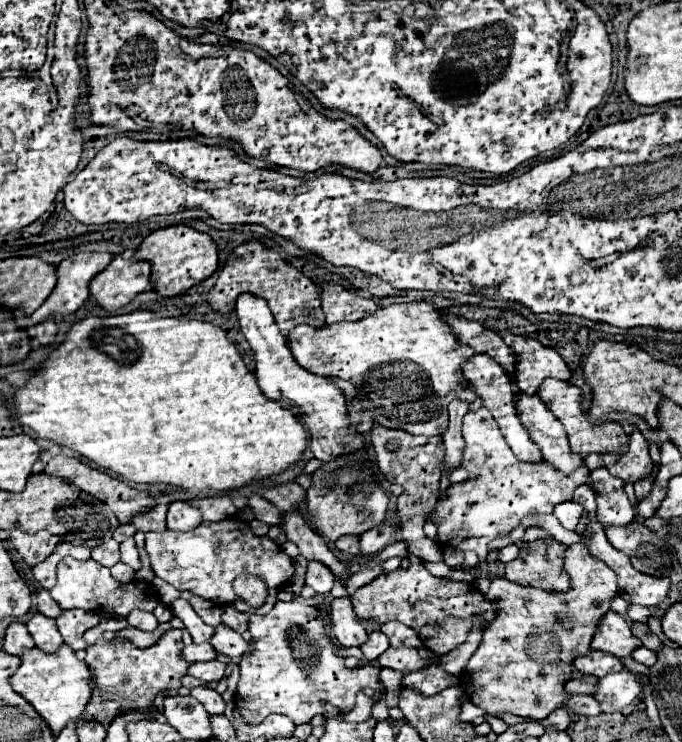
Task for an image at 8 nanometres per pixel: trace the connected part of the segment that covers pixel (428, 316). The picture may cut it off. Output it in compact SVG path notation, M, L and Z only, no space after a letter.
M429 302L391 304L387 308L379 308L375 314L359 322L339 322L319 330L311 326L297 326L289 336L289 348L295 360L309 372L353 382L359 388L363 408L369 410L375 424L401 428L411 434L443 436L449 426L449 402L457 398L471 404L475 400L475 392L469 390L469 384L461 374L463 360L469 358L469 352L459 344L453 328L441 316L443 314Z

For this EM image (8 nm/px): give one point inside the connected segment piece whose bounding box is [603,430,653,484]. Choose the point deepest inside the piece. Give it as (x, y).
(635, 465)

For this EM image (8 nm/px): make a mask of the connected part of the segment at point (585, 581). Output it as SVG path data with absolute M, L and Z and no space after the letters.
M571 544L567 548L565 570L571 578L569 592L545 592L535 588L525 588L513 584L505 578L495 578L487 592L487 598L499 606L497 620L483 632L483 640L477 652L471 656L465 672L461 674L461 688L471 698L471 702L491 716L499 716L507 712L507 706L519 706L519 716L527 714L531 720L543 720L553 710L563 708L567 702L567 694L563 684L571 680L573 660L575 656L587 654L591 648L591 640L597 628L597 622L611 610L611 600L619 594L615 572L593 558L587 550L587 544Z

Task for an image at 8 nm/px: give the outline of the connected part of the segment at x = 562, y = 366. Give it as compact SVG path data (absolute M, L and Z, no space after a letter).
M503 330L499 334L507 342L507 346L515 350L517 356L515 382L525 394L531 396L537 394L545 378L557 378L563 382L571 380L571 370L553 348L547 348L537 340L515 336L509 330Z

